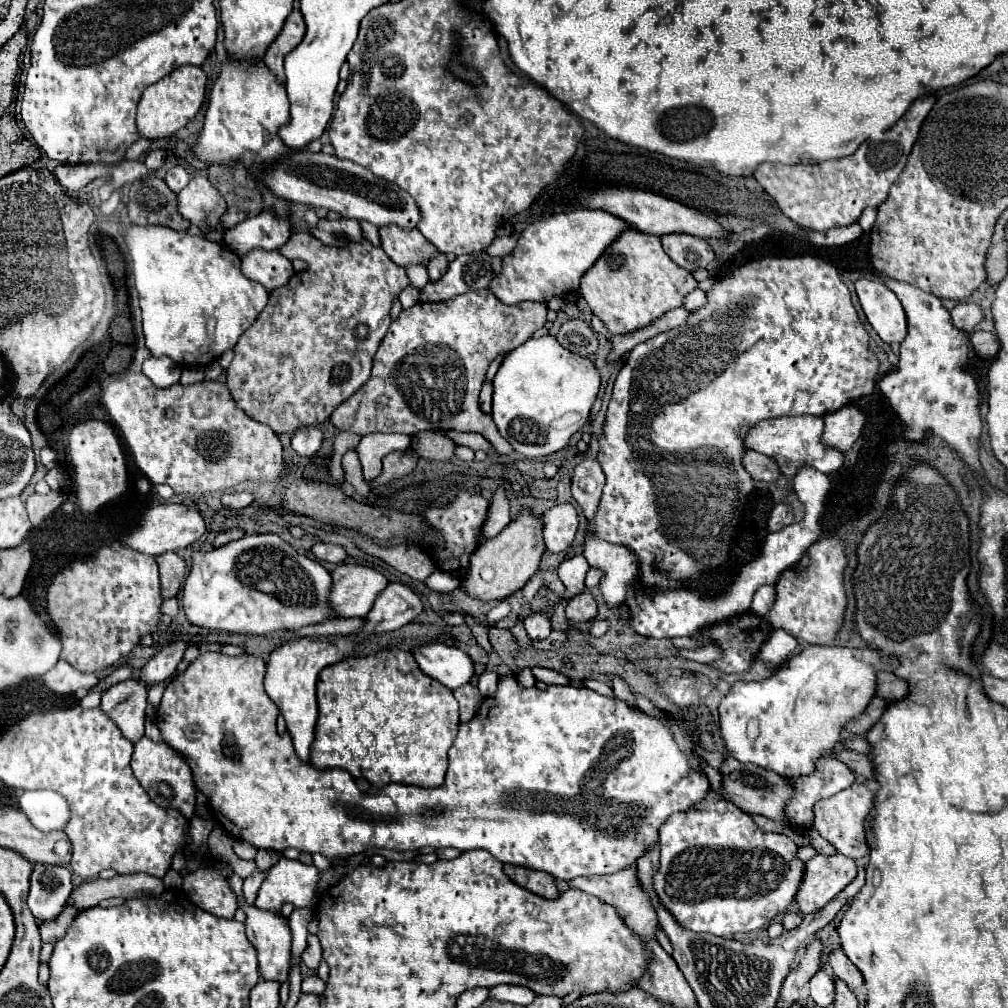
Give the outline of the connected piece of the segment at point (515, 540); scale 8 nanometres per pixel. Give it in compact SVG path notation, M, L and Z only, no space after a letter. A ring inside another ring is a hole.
M524 507L518 517L512 519L494 539L486 539L486 543L474 551L462 585L466 587L466 593L476 599L500 601L528 583L528 579L538 571L544 549L546 545L542 537L542 521L532 513L530 507Z

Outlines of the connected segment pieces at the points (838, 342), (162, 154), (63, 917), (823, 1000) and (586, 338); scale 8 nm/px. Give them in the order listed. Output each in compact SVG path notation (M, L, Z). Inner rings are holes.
M814 255L800 257L762 257L758 261L750 261L732 273L718 279L710 291L706 291L706 305L692 311L684 325L664 331L640 345L636 345L624 367L620 369L614 381L612 401L606 413L604 435L600 439L598 463L606 475L606 485L602 491L602 499L598 505L598 513L594 521L588 521L588 531L594 531L600 539L610 543L622 543L632 553L636 553L640 561L640 583L644 587L662 587L662 589L678 589L684 581L700 579L706 571L716 569L728 559L730 541L736 535L736 525L740 521L740 513L752 493L752 477L742 467L742 455L746 451L742 439L746 431L762 419L768 417L798 416L802 414L824 417L828 413L838 411L840 407L870 395L874 391L874 383L878 377L878 359L868 349L868 333L862 327L858 313L850 301L850 291L842 283L834 265L826 263Z
M154 149L154 151L150 151L148 155L146 155L146 167L148 167L148 171L152 171L152 173L156 173L156 171L160 171L162 167L164 167L164 161L166 161L166 151L164 149Z
M66 907L54 921L42 921L42 923L38 923L41 940L44 943L48 943L48 941L56 943L58 939L62 939L64 933L66 933L66 929L70 927L70 923L74 921L76 915L78 915L78 909Z
M820 969L812 979L810 979L810 995L814 999L816 1005L820 1007L828 1007L834 1001L834 975L826 973L824 969Z
M572 319L572 321L564 323L556 339L564 349L568 349L570 353L576 353L580 357L592 357L598 349L598 339L596 339L594 331L582 319Z

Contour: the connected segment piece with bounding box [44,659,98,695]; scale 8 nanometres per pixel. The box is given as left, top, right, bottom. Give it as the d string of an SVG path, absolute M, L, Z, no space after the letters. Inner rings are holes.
M58 661L46 675L44 675L44 683L48 689L52 689L54 693L66 695L66 693L74 693L78 689L92 689L98 683L98 675L92 673L78 673L72 665L68 665L66 661Z

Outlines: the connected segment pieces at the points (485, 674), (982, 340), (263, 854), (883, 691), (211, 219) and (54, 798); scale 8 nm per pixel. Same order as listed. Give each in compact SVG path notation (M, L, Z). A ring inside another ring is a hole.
M482 671L478 675L478 689L484 697L490 697L494 693L496 683L498 683L498 673L496 671Z
M974 331L970 335L970 343L974 347L974 351L980 355L980 357L996 357L1000 345L998 345L998 339L994 333L988 333L988 331Z
M258 851L254 863L258 865L258 869L266 871L266 869L270 869L272 865L276 865L276 861L280 861L280 857L282 857L282 855L280 855L280 853L274 853L274 851Z
M887 672L877 674L877 692L879 697L902 699L908 694L908 683L896 675Z
M196 175L178 193L178 211L202 231L210 231L220 227L218 219L226 211L226 201L204 175Z
M24 791L18 803L20 811L40 831L64 829L70 819L66 799L54 791Z

